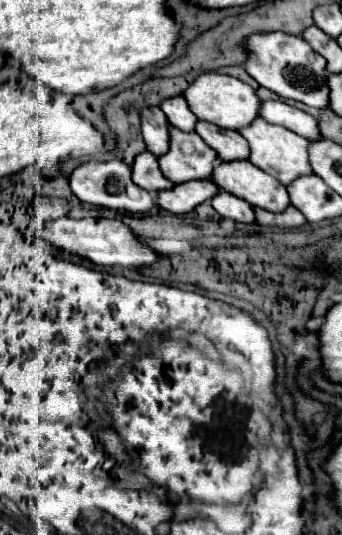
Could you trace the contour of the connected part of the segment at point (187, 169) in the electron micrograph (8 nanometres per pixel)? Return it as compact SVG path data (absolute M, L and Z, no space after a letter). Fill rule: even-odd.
M171 128L169 132L169 152L159 160L163 176L173 184L189 180L209 180L215 166L221 162L217 158L217 152L213 152L199 134L187 134L177 128Z

